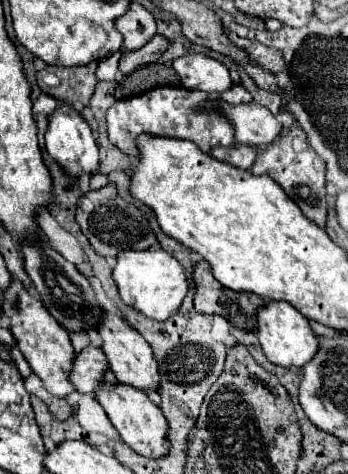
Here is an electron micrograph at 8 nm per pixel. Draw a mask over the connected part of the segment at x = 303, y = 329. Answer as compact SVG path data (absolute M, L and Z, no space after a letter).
M268 301L256 309L256 335L264 355L274 365L302 367L312 359L314 351L318 351L318 343L314 341L316 337L308 325L308 319L286 301Z

